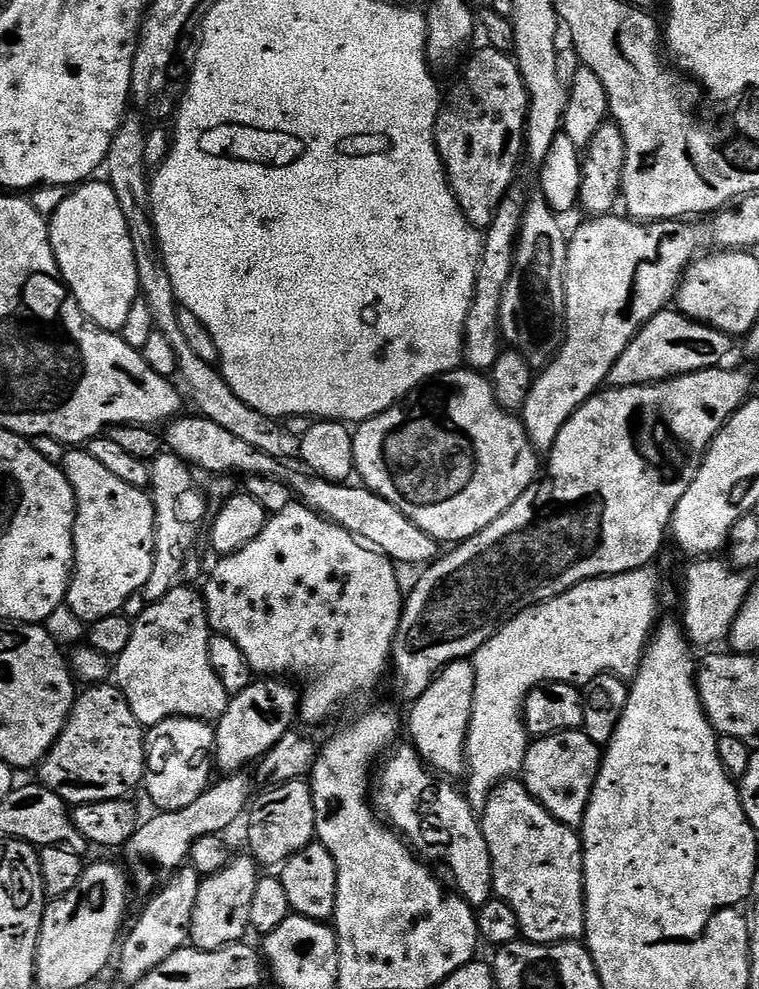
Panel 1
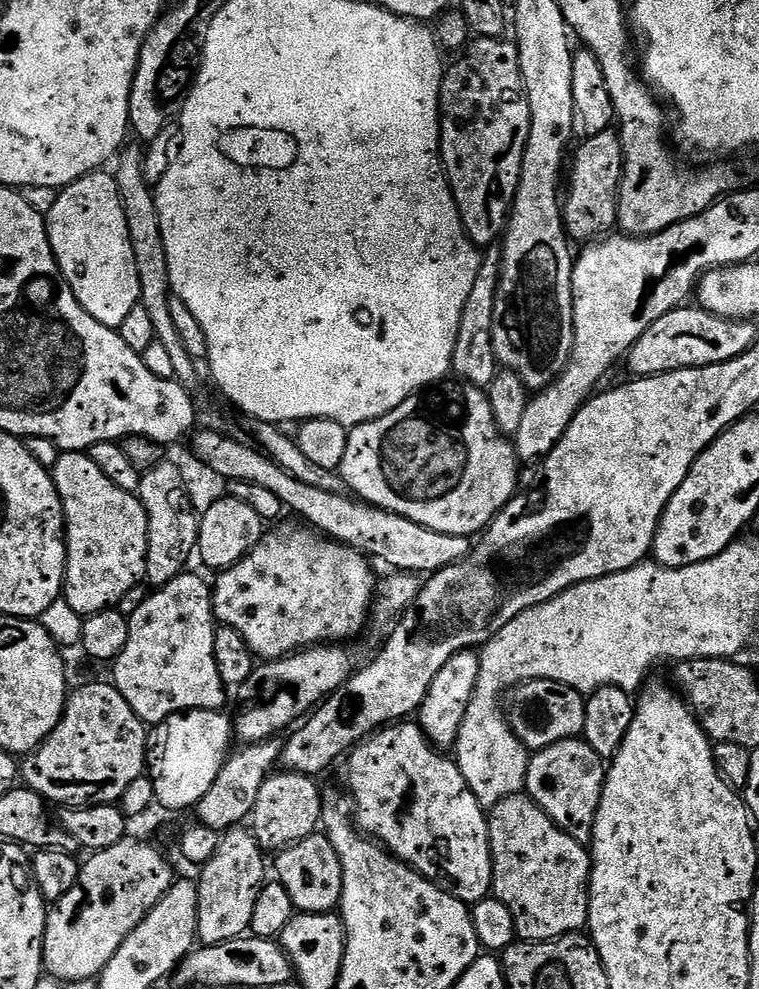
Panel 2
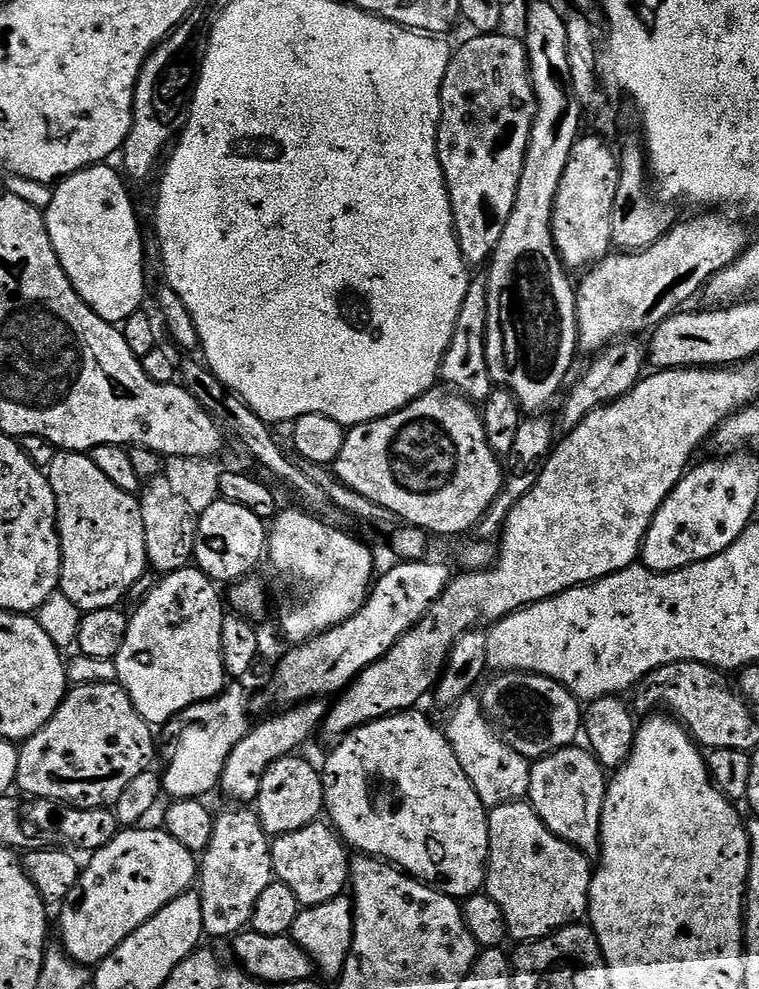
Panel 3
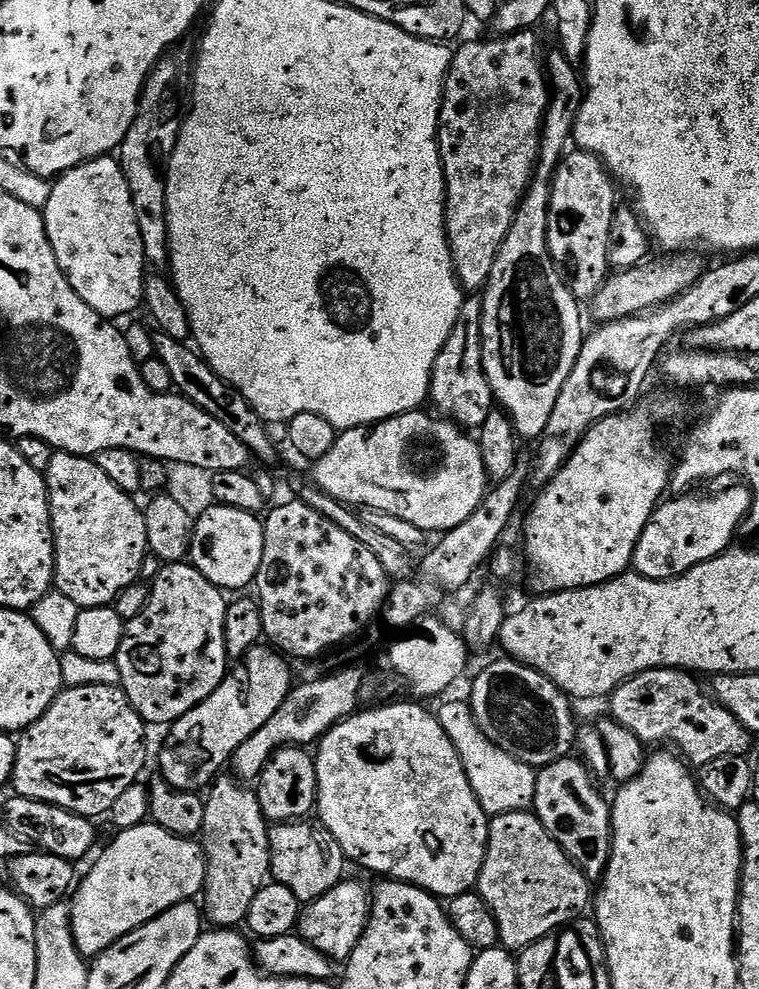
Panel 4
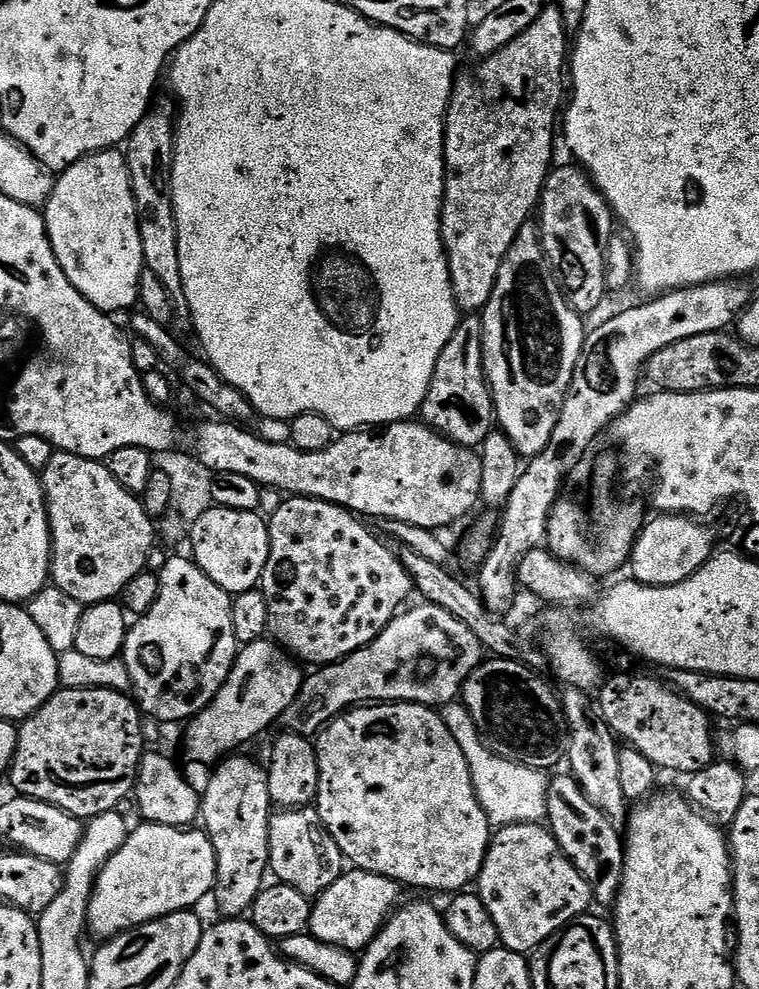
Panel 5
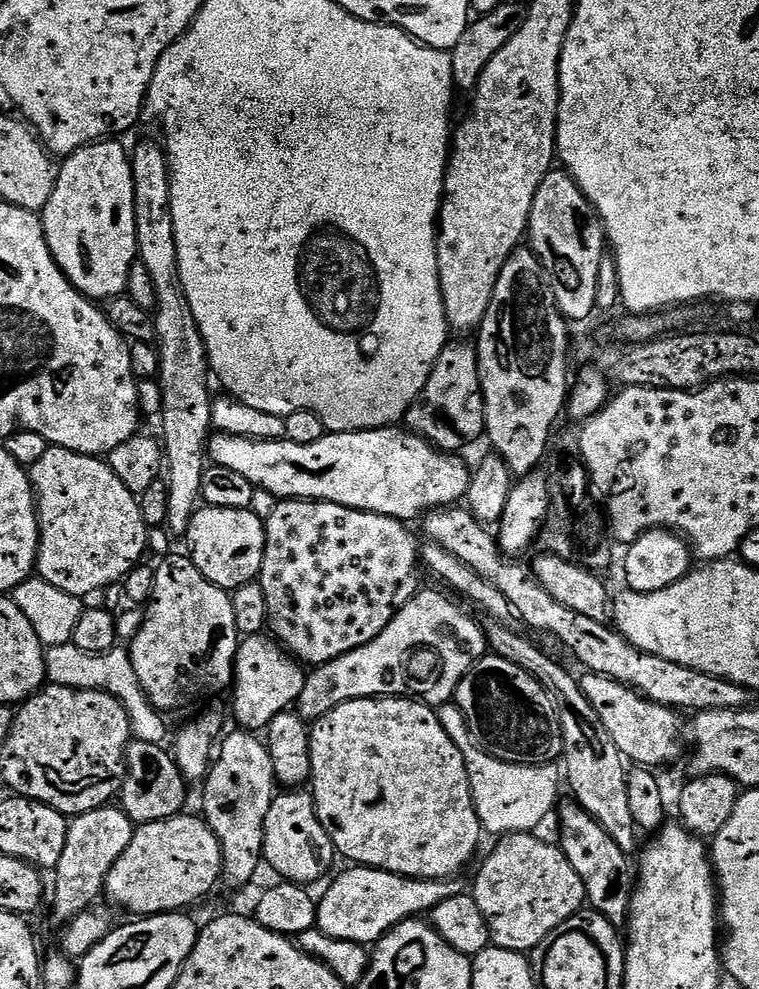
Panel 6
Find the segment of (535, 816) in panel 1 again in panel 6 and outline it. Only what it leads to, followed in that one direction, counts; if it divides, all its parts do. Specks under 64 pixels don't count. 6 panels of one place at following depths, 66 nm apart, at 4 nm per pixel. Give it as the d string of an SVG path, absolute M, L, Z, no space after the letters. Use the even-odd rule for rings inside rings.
M532 832L505 834L495 843L496 849L485 858L470 894L488 919L492 944L528 954L585 907L584 883L570 866L563 848L539 840Z

